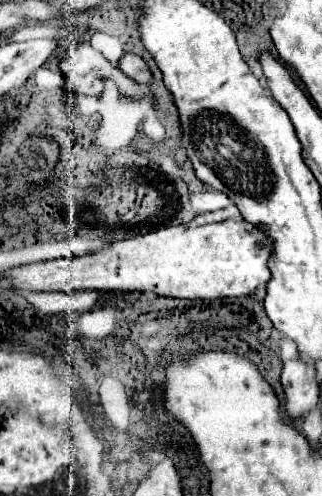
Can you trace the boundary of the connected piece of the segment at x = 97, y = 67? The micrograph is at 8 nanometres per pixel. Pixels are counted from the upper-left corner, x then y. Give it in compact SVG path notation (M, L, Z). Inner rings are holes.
M89 42L77 44L61 60L59 68L67 78L67 96L89 94L99 96L103 92L103 80L115 80L119 92L129 98L139 98L139 84L135 84L127 74L123 74L101 52L97 52Z

